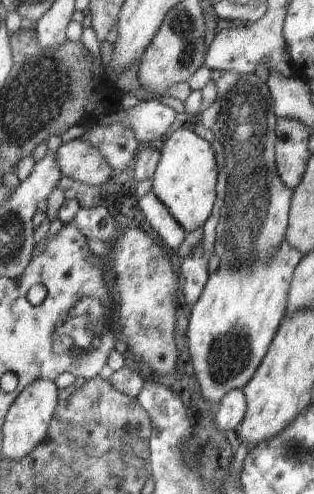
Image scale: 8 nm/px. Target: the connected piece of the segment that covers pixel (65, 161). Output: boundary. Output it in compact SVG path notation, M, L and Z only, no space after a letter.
M79 138L62 144L55 153L60 175L73 178L76 186L100 187L113 175L110 166L101 155Z

